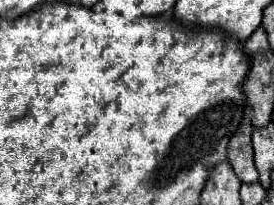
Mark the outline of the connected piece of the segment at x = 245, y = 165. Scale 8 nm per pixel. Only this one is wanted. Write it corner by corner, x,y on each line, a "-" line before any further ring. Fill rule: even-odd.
246,105
244,107
244,119
238,127
238,131
230,137
228,143
228,161
234,167
234,173
242,183
256,183
258,181
258,171
254,167
254,155
252,155
252,111

